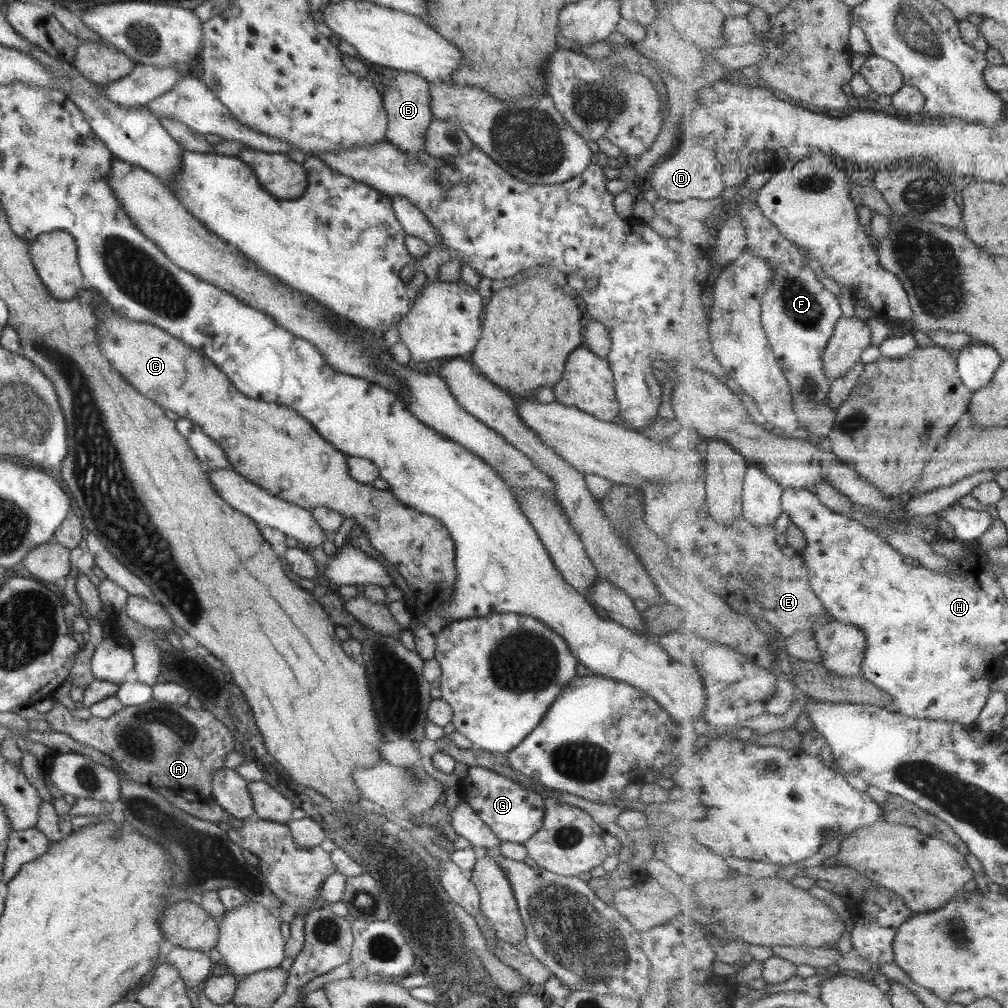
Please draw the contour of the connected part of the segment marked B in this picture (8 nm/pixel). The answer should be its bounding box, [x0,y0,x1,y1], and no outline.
[382,70,433,156]

